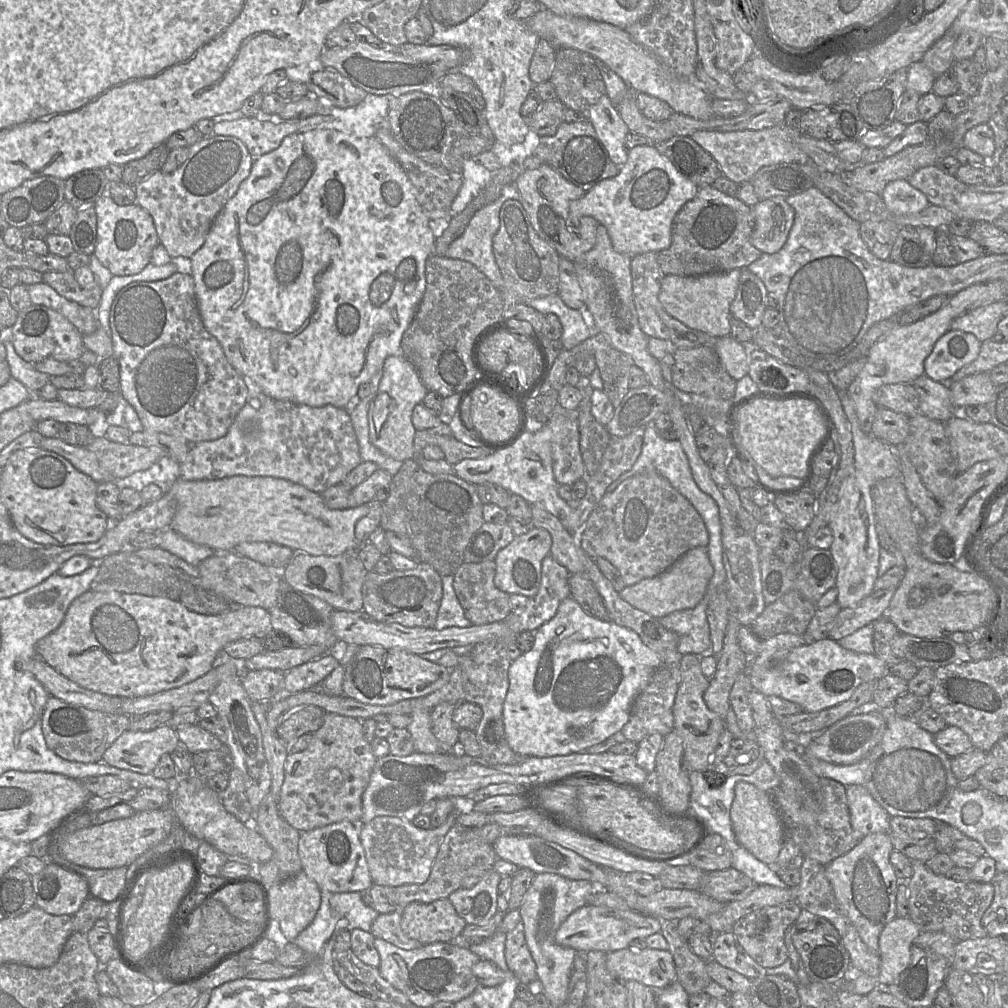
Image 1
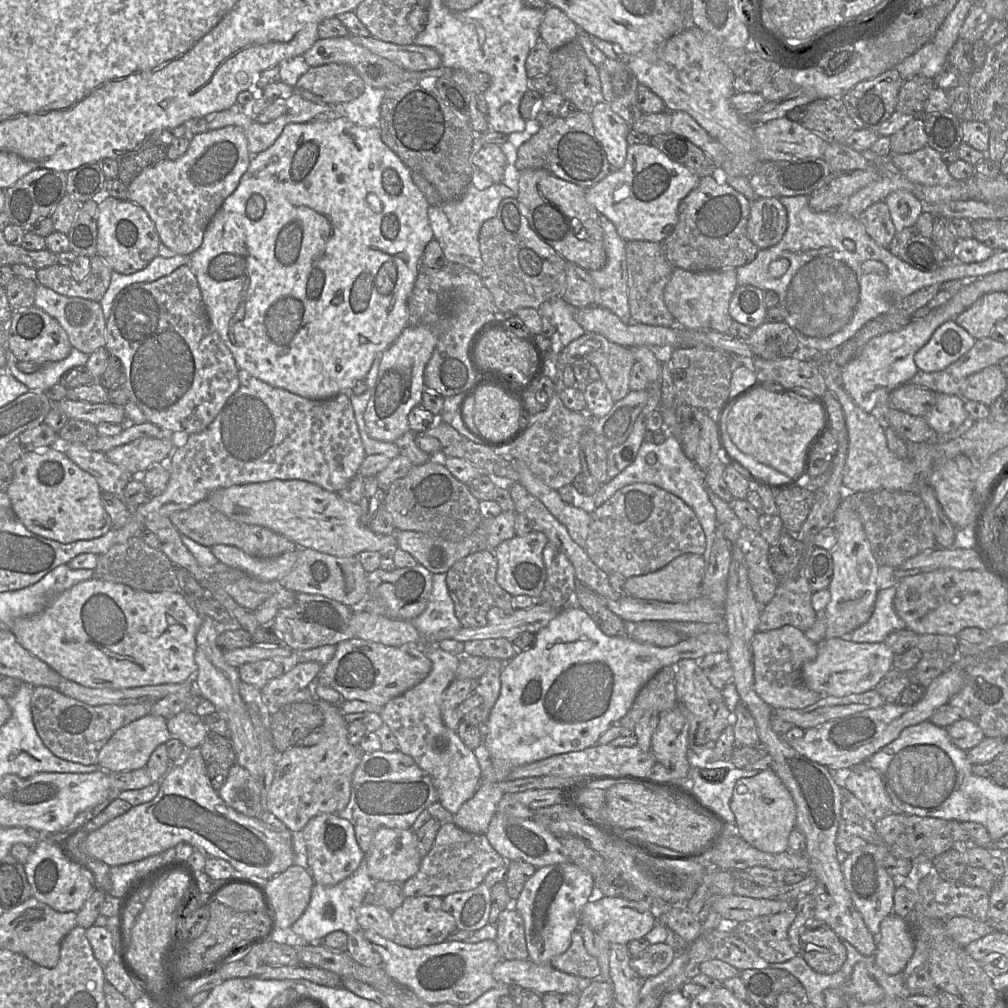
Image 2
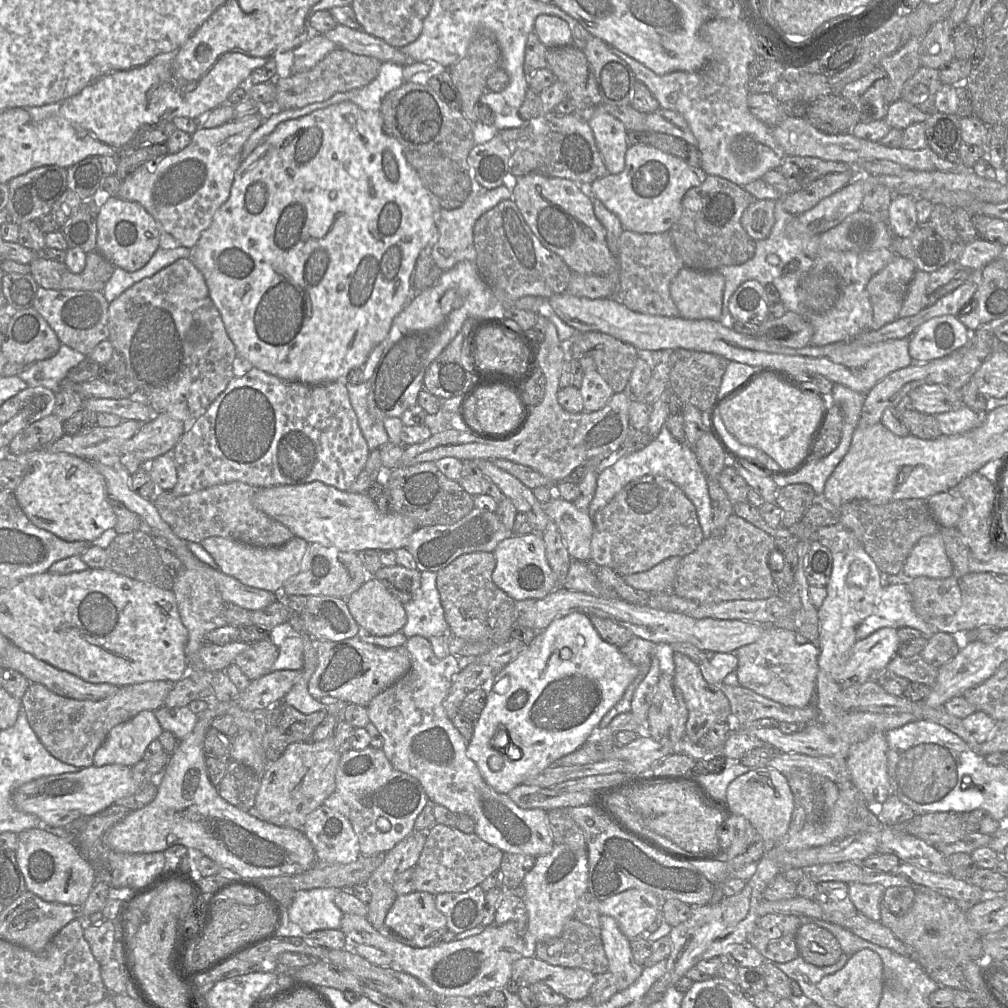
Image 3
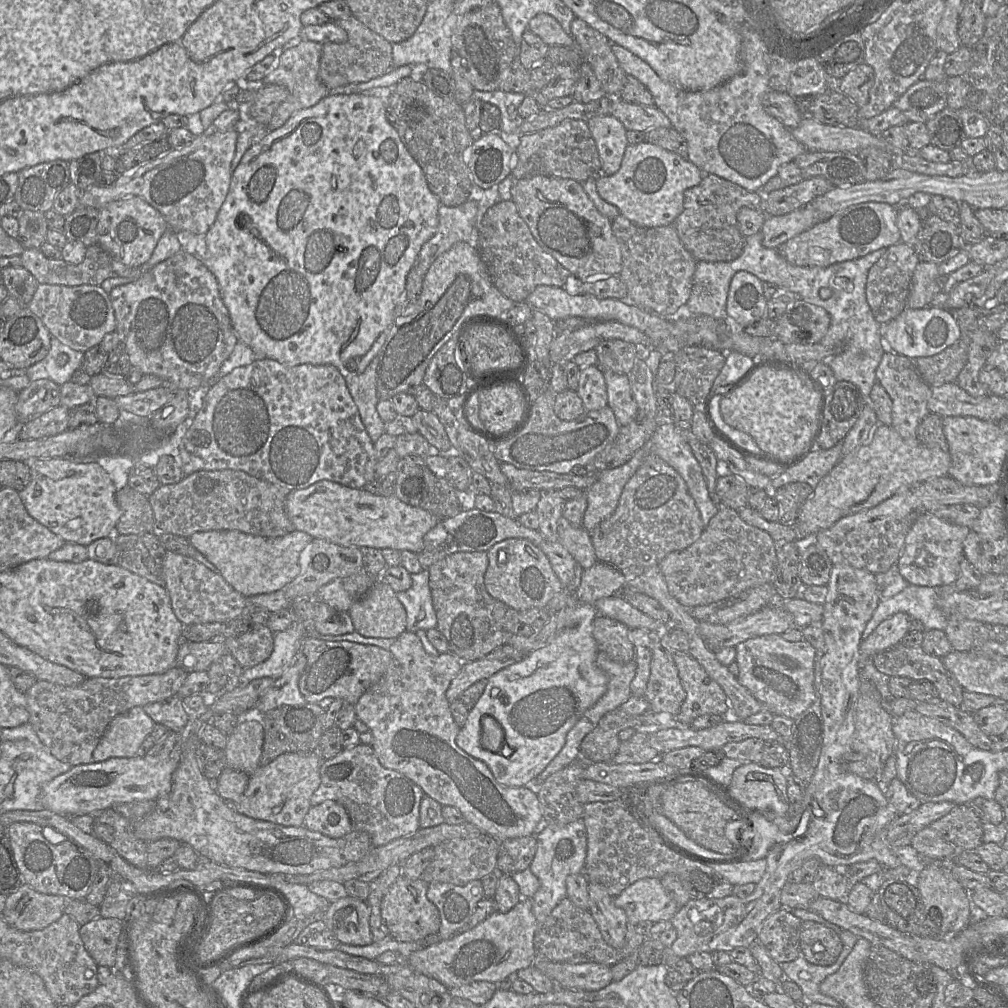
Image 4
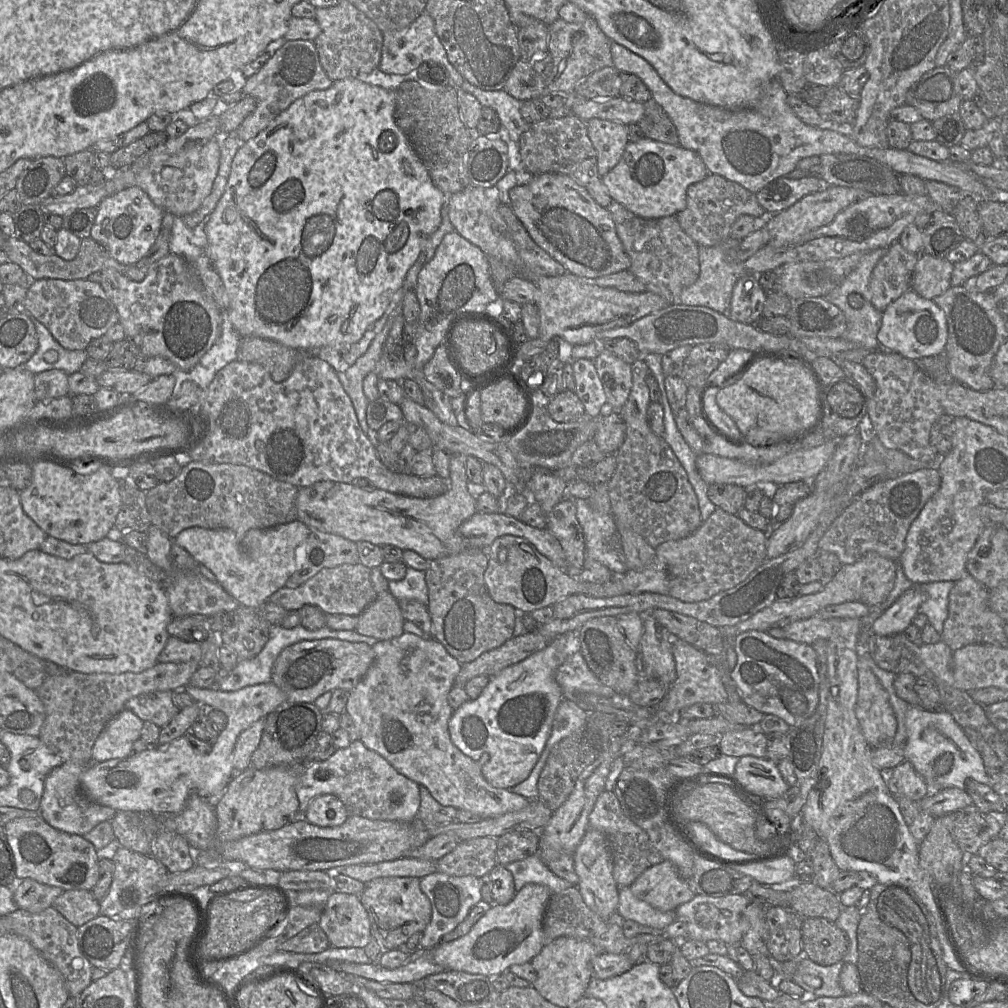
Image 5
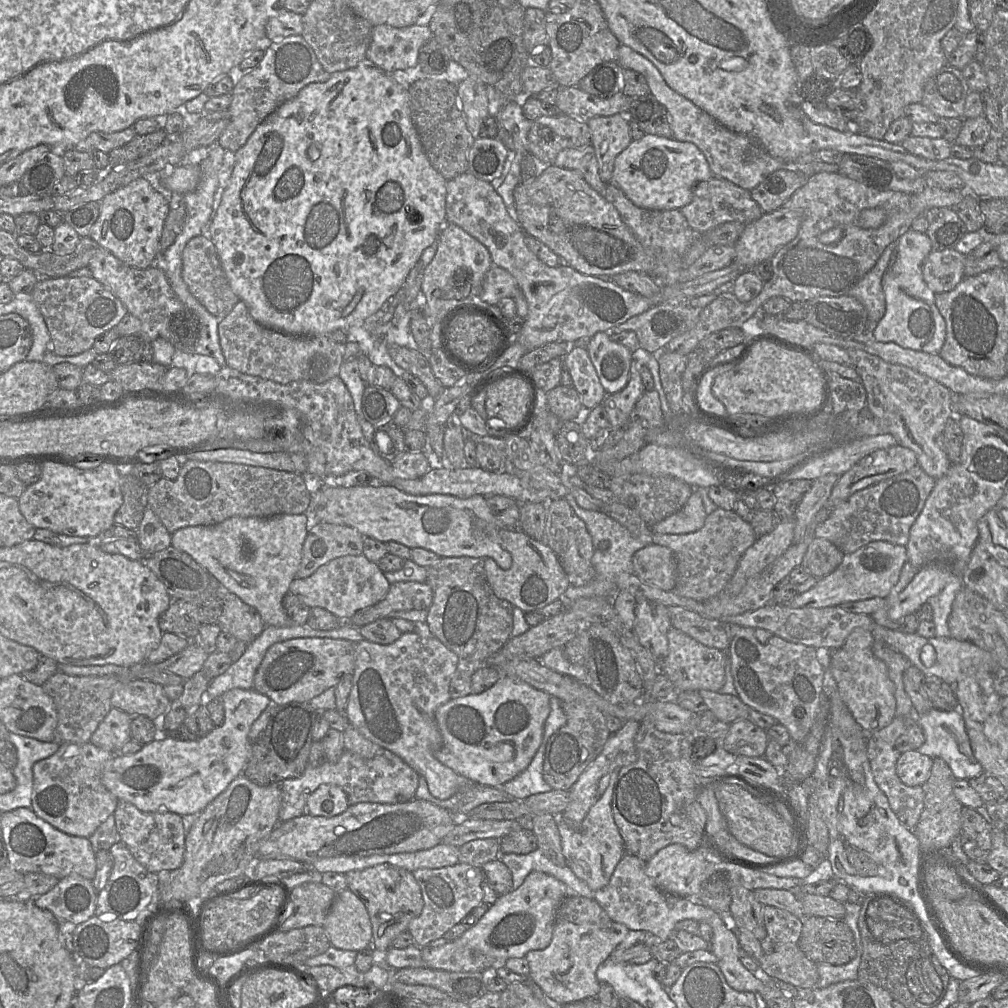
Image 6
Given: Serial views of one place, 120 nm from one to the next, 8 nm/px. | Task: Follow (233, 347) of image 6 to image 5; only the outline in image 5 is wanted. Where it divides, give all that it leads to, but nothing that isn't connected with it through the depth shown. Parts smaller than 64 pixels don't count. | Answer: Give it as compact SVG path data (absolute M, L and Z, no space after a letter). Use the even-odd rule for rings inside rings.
M249 336L241 337L237 360L262 365L275 382L282 382L298 363L309 357L316 357L311 350L291 348L273 340Z

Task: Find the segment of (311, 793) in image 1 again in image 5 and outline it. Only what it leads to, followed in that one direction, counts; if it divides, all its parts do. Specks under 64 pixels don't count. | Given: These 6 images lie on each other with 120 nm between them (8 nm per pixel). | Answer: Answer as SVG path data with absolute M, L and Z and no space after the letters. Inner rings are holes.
M271 767L257 770L247 768L236 772L224 792L215 800L217 817L217 836L221 841L229 842L262 831L277 830L296 820L299 801L295 792L298 773L284 767Z

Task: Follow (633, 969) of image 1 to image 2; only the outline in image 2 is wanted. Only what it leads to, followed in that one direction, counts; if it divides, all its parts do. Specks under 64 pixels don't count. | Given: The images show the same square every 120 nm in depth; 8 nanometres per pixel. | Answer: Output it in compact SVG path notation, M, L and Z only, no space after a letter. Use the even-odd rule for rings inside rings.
M673 943L651 944L638 958L632 958L631 967L643 978L656 976L665 970L677 955Z

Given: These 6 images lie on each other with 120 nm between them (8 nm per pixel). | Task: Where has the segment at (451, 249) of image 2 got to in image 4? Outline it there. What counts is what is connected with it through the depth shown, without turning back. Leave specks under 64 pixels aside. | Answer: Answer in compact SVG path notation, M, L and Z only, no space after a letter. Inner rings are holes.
M470 199L455 207L440 204L438 229L422 246L414 265L419 275L424 277L435 259L458 242L467 242L470 245L476 245L477 248L476 217L478 210L477 202Z

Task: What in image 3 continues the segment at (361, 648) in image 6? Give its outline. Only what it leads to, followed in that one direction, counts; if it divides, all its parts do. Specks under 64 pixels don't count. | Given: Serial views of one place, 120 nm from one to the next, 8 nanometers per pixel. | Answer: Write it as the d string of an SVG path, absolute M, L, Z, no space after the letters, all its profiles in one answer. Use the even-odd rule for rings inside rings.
M415 635L408 638L404 646L411 655L410 670L392 686L376 695L366 707L370 723L383 738L382 751L391 765L396 770L416 778L432 803L442 805L458 815L471 816L475 821L474 833L504 853L539 857L551 852L555 842L548 824L548 811L541 808L523 809L513 802L508 794L497 792L489 786L476 763L467 756L468 742L444 710L444 700L452 681L461 671L463 662L451 654L443 659L437 658L431 643L423 636Z

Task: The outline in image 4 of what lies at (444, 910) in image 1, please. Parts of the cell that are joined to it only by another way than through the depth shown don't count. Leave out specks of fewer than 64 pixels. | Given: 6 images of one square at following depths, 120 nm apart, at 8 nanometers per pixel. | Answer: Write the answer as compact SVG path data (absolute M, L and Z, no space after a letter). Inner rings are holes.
M401 874L391 885L380 907L385 936L399 942L413 942L438 932L440 914L437 907L427 898L428 884L422 878L409 879Z

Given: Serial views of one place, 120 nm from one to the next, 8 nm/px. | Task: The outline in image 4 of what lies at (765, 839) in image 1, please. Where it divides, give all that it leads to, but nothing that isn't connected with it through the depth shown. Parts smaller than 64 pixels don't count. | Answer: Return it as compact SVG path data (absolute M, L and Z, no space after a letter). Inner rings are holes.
M746 762L734 771L729 791L734 800L762 813L783 816L790 807L787 773L780 768Z

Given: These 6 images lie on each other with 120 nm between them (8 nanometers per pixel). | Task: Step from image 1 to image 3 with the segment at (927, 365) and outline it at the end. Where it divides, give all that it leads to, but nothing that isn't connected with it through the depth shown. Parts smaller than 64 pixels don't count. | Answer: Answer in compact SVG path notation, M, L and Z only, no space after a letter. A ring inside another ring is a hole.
M958 316L935 317L920 325L909 337L909 354L914 363L927 363L963 347L970 334Z

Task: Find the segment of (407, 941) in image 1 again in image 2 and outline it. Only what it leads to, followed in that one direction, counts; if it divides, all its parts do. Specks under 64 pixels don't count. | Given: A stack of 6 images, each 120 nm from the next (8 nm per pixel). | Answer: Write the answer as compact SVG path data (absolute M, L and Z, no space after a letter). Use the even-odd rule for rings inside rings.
M362 904L356 910L356 919L361 931L370 929L397 943L397 931L391 911L375 904Z

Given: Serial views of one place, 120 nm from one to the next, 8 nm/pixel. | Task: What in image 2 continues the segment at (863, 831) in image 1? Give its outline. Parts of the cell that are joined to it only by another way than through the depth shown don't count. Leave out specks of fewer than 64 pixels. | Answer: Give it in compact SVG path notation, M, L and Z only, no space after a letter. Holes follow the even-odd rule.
M865 763L852 769L840 769L834 773L833 779L861 801L872 822L876 823L896 811L880 774Z

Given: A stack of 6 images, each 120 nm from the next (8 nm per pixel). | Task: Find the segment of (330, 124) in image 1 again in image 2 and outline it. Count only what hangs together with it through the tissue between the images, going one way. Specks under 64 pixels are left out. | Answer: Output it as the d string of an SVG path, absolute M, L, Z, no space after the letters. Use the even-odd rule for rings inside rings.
M366 85L364 92L356 99L331 105L330 109L317 114L311 121L304 122L328 122L344 117L358 126L366 128L378 127L380 129L380 107L387 90L385 88L374 88Z

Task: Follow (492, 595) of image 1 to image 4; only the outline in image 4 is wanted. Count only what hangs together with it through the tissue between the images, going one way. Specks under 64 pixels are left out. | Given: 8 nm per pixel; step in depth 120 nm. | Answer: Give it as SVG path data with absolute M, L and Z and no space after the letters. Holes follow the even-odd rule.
M487 551L456 552L429 567L429 586L437 616L437 629L444 635L449 652L463 662L481 659L515 635L519 611L489 595L484 584Z

